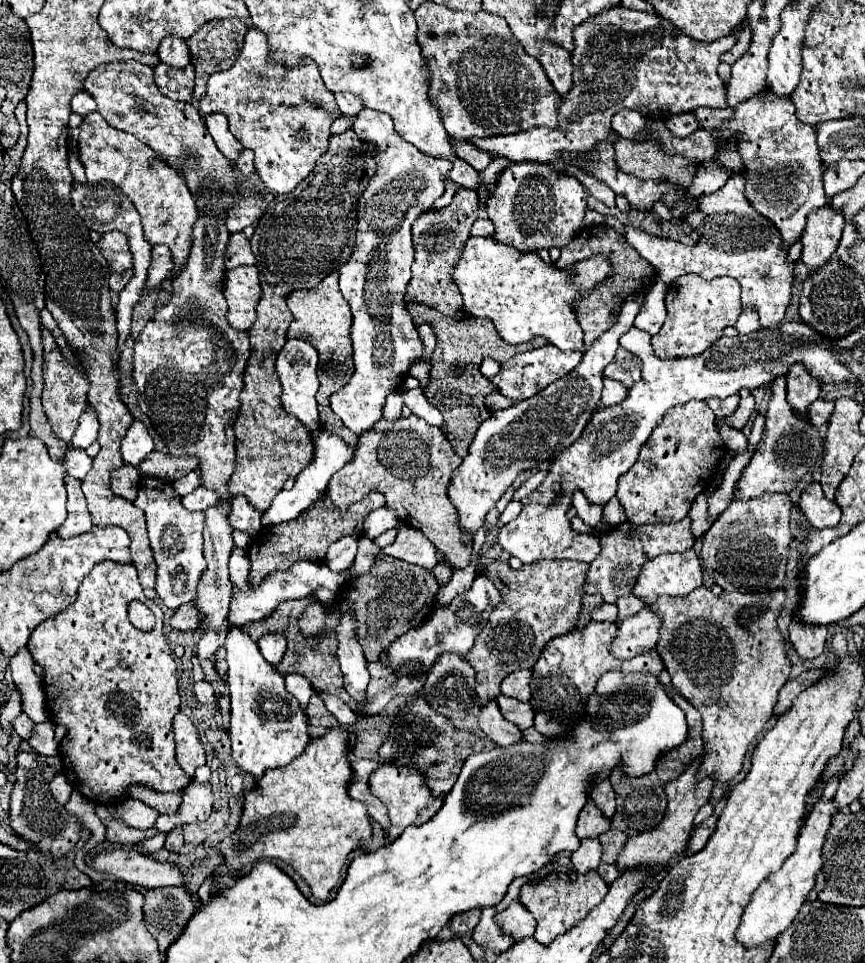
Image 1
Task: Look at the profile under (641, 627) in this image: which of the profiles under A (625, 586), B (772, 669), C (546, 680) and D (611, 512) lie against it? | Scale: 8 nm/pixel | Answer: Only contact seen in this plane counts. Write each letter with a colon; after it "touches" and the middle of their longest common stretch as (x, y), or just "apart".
A: apart
B: touches (661, 623)
C: touches (622, 658)
D: apart

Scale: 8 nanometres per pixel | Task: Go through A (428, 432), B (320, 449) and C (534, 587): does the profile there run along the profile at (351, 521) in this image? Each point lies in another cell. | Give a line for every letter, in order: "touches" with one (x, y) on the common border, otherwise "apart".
A: touches (357, 501)
B: touches (293, 516)
C: apart

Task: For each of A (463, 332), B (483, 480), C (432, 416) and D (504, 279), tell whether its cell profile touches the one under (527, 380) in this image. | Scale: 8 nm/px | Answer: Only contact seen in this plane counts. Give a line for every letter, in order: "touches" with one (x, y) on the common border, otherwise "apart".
A: touches (510, 358)
B: touches (553, 381)
C: apart
D: touches (562, 350)

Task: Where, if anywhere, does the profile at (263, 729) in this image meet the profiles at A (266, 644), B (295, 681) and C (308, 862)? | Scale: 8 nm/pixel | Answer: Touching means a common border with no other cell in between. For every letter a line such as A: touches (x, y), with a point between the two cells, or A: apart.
A: touches (263, 656)
B: touches (292, 695)
C: touches (286, 764)

